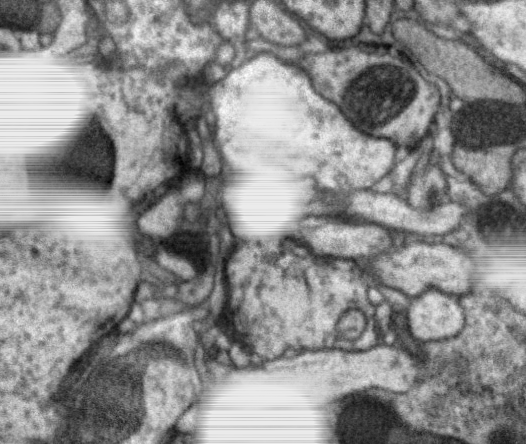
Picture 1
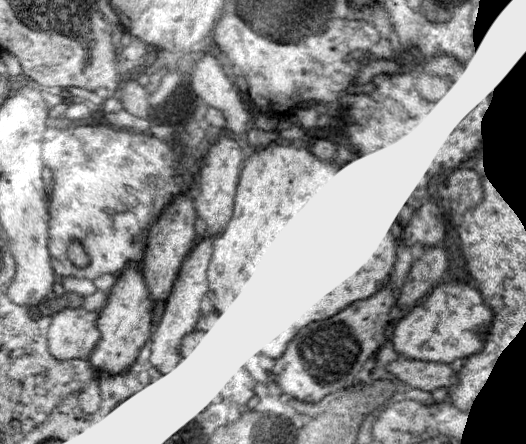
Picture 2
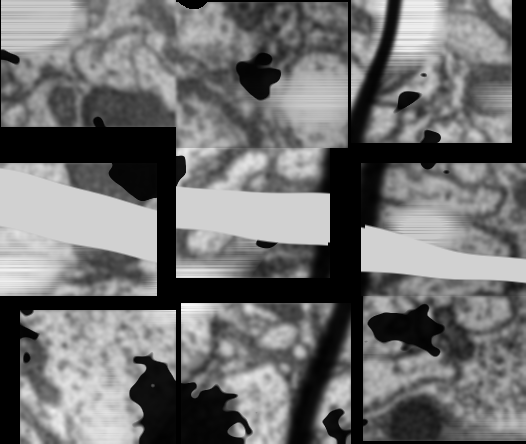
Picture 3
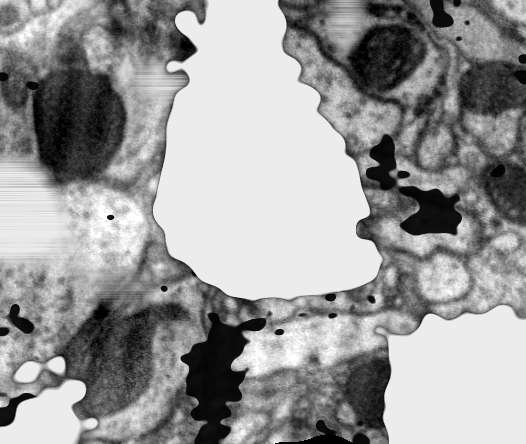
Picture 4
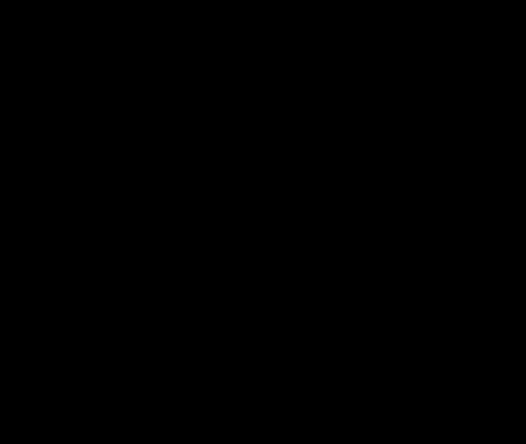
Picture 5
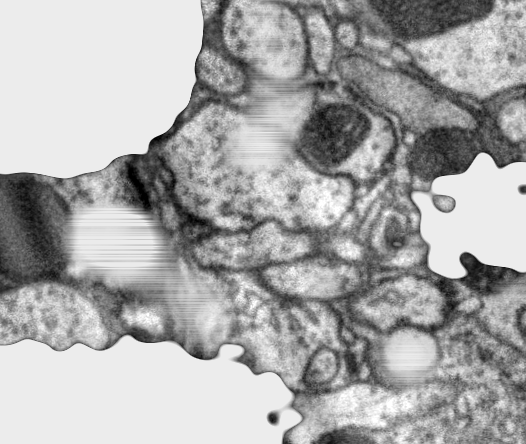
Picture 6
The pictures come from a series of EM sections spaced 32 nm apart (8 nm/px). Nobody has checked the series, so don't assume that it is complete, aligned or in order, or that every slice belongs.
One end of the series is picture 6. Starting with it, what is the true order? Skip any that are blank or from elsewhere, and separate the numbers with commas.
6, 1, 4, 2, 3

